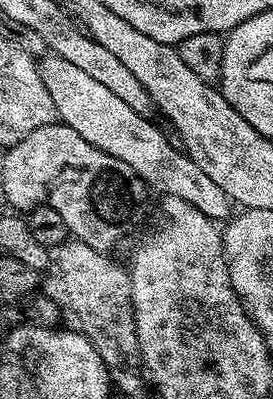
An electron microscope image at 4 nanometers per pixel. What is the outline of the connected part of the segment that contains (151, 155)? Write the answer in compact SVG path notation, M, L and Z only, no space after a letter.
M52 53L46 54L39 63L43 85L51 93L51 101L57 110L57 119L66 123L83 141L95 145L103 153L131 165L135 173L145 183L150 192L158 191L158 196L183 198L201 210L207 218L214 221L225 221L230 218L231 200L191 157L172 138L168 139L152 122L152 118L135 113L127 101L115 97L111 89L99 85L83 69L71 65L63 57Z

